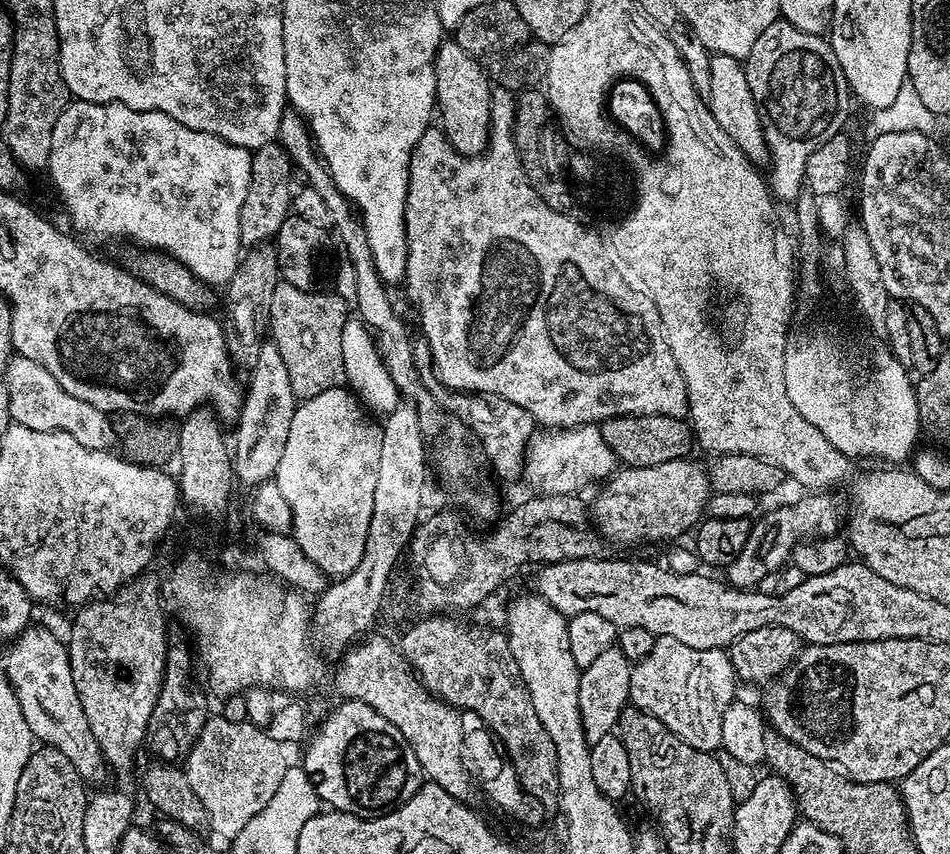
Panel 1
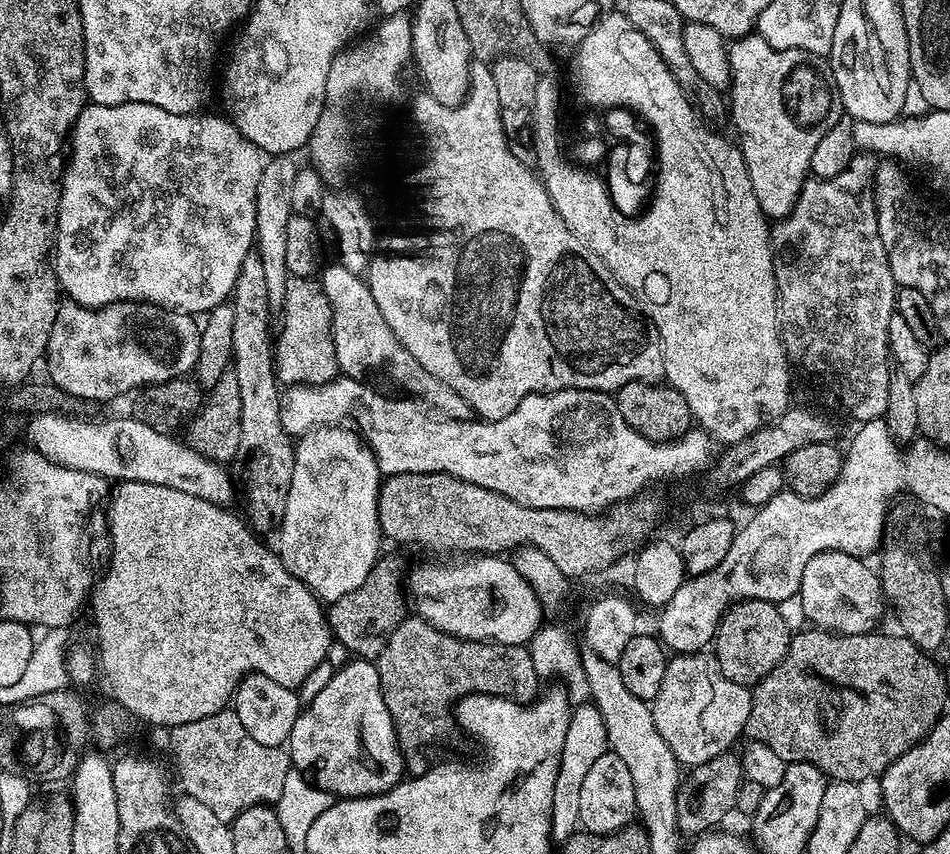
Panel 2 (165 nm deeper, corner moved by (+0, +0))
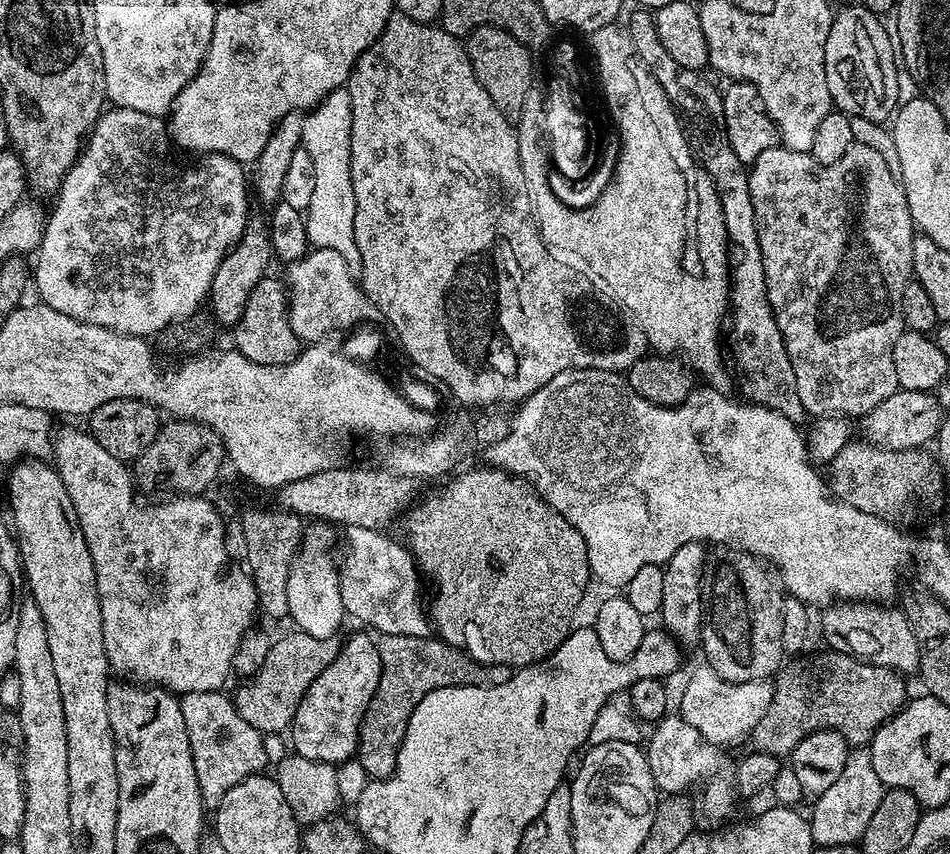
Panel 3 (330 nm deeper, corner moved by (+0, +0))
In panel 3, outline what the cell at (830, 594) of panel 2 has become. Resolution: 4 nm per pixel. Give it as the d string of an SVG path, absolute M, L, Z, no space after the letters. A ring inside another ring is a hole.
M868 602L868 603L865 603L863 607L860 607L860 606L841 607L844 609L841 610L840 616L844 620L852 620L852 619L860 620L864 616L864 629L856 628L853 630L853 632L844 632L841 634L841 636L834 637L832 640L831 647L835 649L835 651L849 653L867 663L877 664L878 666L882 666L883 668L889 668L890 670L894 670L895 672L899 672L901 674L909 674L908 672L915 673L920 666L920 651L918 650L918 638L914 638L914 630L910 630L910 622L906 619L906 617L904 617L903 611L901 611L899 607L896 607L896 608L888 608L888 607L892 607L892 606L885 606L883 603L880 603L880 602Z

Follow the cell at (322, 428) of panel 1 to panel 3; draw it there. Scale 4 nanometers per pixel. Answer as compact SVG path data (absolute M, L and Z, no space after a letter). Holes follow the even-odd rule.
M316 528L308 533L308 531L303 535L301 539L300 552L297 554L295 558L295 562L292 564L292 568L290 570L289 581L287 582L286 592L287 592L287 608L288 608L288 616L290 620L294 620L295 624L293 624L299 631L302 631L306 634L310 634L311 637L332 637L337 635L341 630L339 629L343 618L346 618L346 613L344 607L342 606L342 594L341 594L341 584L340 584L340 573L338 571L337 563L335 559L332 560L332 554L330 552L330 548L332 546L332 534L326 528Z

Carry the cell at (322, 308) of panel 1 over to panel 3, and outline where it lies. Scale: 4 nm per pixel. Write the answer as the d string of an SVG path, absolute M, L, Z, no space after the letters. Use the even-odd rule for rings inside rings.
M265 278L254 286L250 293L250 302L246 302L246 310L242 310L242 318L234 329L236 335L235 351L241 352L250 362L259 364L285 364L295 360L302 351L302 341L296 336L288 321L286 307L286 288L271 278Z

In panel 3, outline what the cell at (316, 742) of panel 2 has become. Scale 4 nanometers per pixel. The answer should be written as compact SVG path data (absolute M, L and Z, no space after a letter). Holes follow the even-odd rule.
M367 631L356 632L349 640L345 639L340 645L338 658L310 682L310 690L302 698L302 706L298 706L298 714L294 714L290 737L295 755L310 758L327 764L342 765L356 756L356 747L360 738L360 723L370 706L370 698L374 698L374 690L378 690L378 682L382 674L382 662L378 654L376 640Z

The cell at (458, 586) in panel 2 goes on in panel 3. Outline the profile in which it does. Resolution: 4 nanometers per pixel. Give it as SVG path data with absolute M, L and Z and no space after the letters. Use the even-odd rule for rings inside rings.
M347 525L344 532L344 561L340 560L338 571L342 594L342 606L345 613L356 620L361 620L373 633L389 636L390 634L407 637L424 637L431 633L429 617L426 615L426 604L420 601L420 580L422 572L416 559L403 543L388 537L387 531L366 526Z

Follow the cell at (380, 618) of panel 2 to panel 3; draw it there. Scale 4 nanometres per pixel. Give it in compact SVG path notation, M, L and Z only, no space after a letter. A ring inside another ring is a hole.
M292 630L289 636L278 639L271 645L262 668L252 677L243 681L241 688L234 692L234 703L238 714L265 734L271 732L287 733L292 726L294 714L298 714L298 706L302 706L302 698L306 690L310 690L310 682L334 662L340 653L342 643L339 635L332 637L311 637L299 630Z

